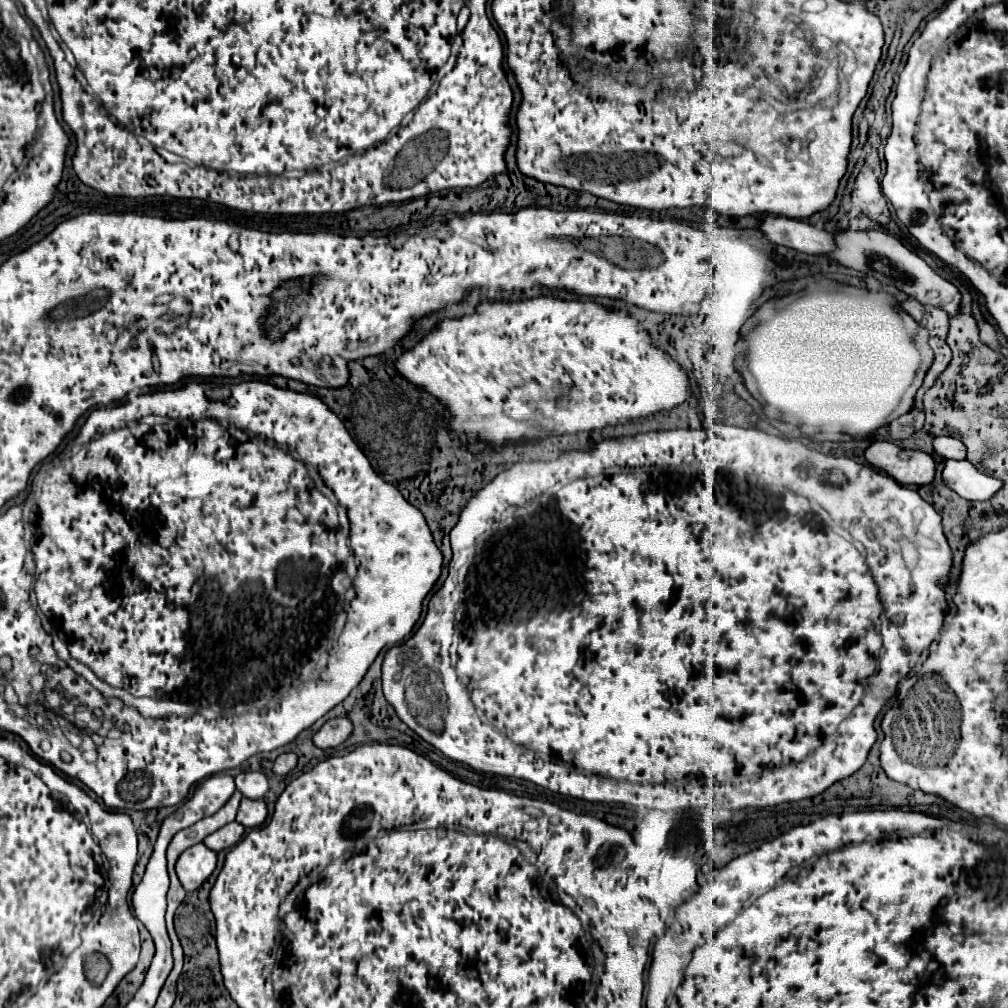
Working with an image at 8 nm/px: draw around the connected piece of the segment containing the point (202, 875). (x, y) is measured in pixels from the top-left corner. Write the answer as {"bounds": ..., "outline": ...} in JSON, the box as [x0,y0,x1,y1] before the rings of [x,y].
{"bounds":[176,844,216,892],"outline":[[[194,844],[184,850],[176,862],[176,876],[186,892],[196,890],[210,878],[216,868],[216,852],[208,850],[204,844]]]}

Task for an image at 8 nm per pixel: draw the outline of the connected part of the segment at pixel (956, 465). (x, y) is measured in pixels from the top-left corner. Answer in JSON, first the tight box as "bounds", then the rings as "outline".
{"bounds":[942,460,1002,502],"outline":[[[946,460],[942,478],[948,488],[972,502],[988,500],[1002,488],[1000,480],[978,472],[968,460]]]}

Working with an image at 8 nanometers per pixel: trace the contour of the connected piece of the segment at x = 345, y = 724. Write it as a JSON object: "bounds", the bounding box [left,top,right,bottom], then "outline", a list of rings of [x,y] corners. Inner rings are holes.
{"bounds":[312,718,352,750],"outline":[[[332,718],[322,724],[322,728],[314,734],[312,742],[322,750],[336,748],[350,736],[350,732],[352,732],[352,722],[348,718]]]}

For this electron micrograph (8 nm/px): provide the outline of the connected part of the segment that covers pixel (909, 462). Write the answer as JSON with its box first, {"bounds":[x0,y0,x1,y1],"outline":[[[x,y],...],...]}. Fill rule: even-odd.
{"bounds":[864,442,936,486],"outline":[[[872,442],[864,456],[874,468],[884,470],[900,484],[924,486],[934,480],[936,464],[926,452],[900,448],[892,442]]]}

